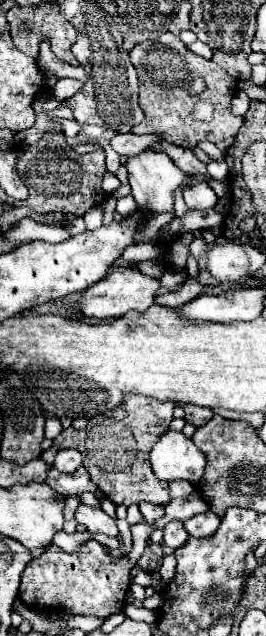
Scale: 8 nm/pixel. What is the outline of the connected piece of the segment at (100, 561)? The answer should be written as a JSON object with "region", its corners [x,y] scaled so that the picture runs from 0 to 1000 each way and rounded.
{"region":[[[526,791],[519,797],[534,807],[534,819],[492,827],[496,863],[481,873],[436,879],[406,869],[398,857],[353,847],[338,847],[293,869],[248,869],[226,860],[188,857],[150,876],[128,876],[98,888],[68,926],[68,942],[128,961],[165,964],[256,961],[278,967],[331,967],[368,973],[398,973],[421,964],[459,964],[481,942],[481,923],[496,917],[489,898],[541,869],[556,847],[586,832],[579,822],[617,813],[617,797],[602,794]]]}

